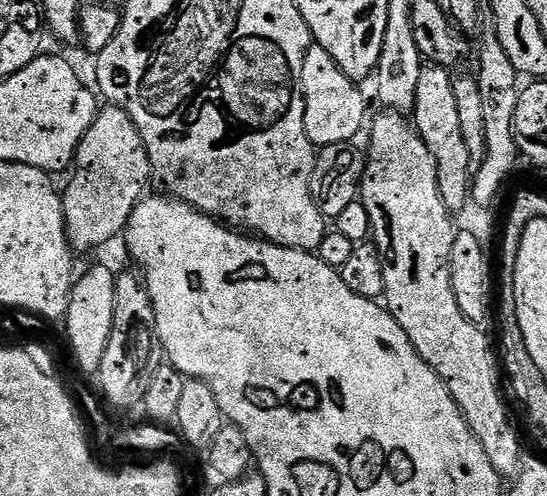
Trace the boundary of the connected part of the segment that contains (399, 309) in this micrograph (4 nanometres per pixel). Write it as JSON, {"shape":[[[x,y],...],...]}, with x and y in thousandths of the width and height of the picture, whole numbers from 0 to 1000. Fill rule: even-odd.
{"shape":[[[698,224],[682,244],[684,238],[673,252],[676,300],[667,302],[669,351],[662,355],[658,403],[665,417],[673,417],[680,478],[691,508],[698,512],[704,621],[713,625],[724,651],[731,651],[757,696],[757,706],[821,780],[826,804],[834,804],[856,861],[870,885],[878,885],[892,925],[899,925],[899,942],[907,942],[920,966],[945,964],[954,950],[958,907],[932,851],[932,833],[918,810],[918,768],[910,762],[910,728],[903,722],[903,704],[894,683],[881,673],[883,665],[859,649],[848,627],[841,627],[841,611],[834,611],[834,595],[826,587],[823,516],[834,456],[832,440],[812,417],[812,401],[804,401],[797,321],[790,321],[790,304],[782,304],[775,280],[737,230]]]}

